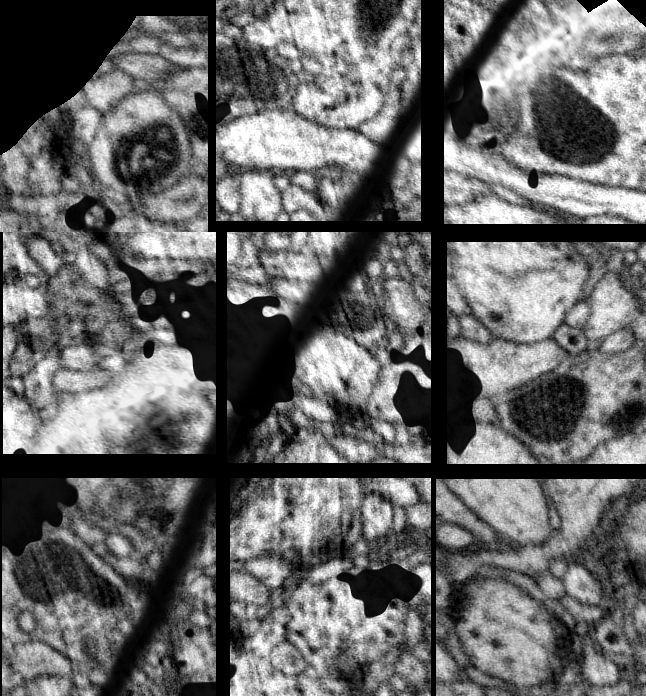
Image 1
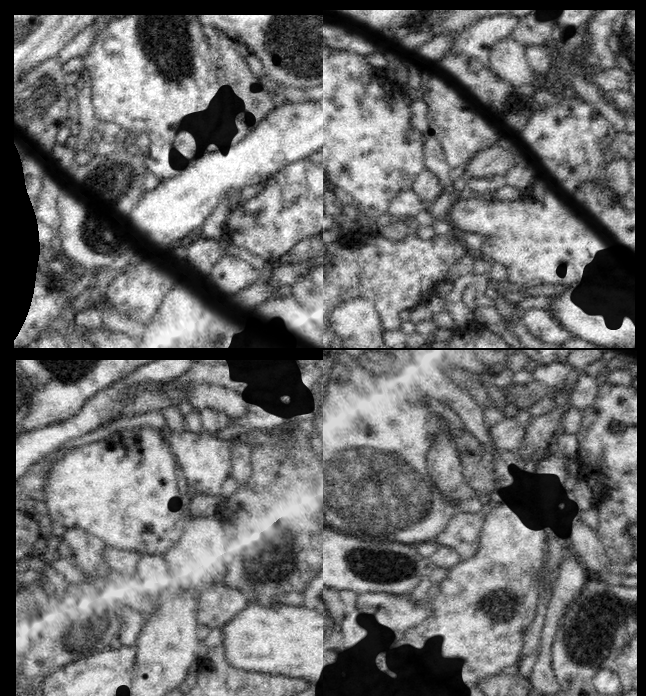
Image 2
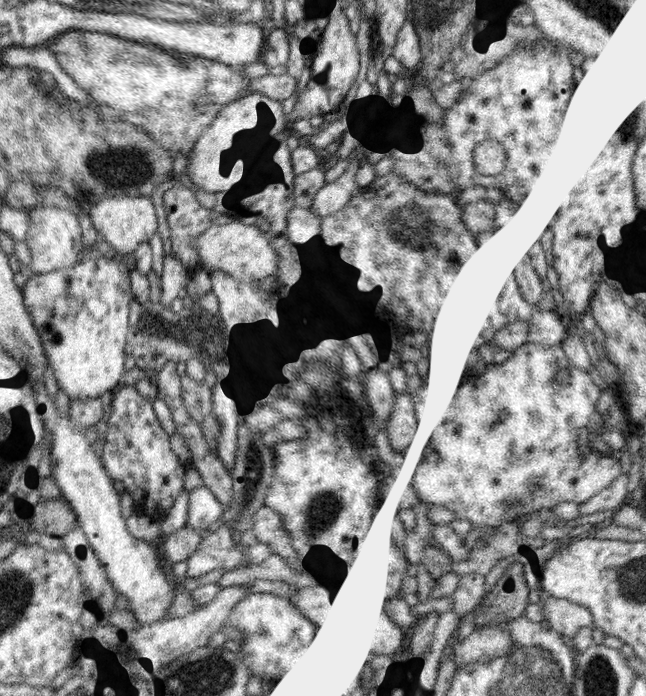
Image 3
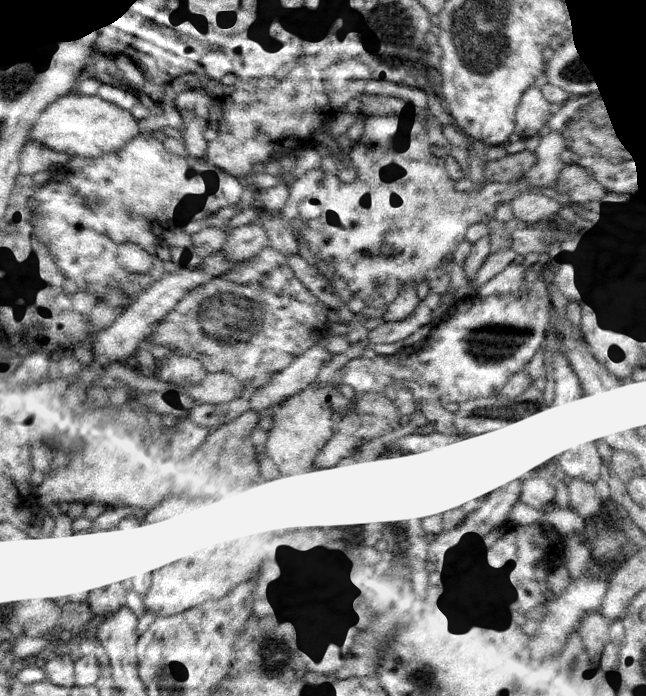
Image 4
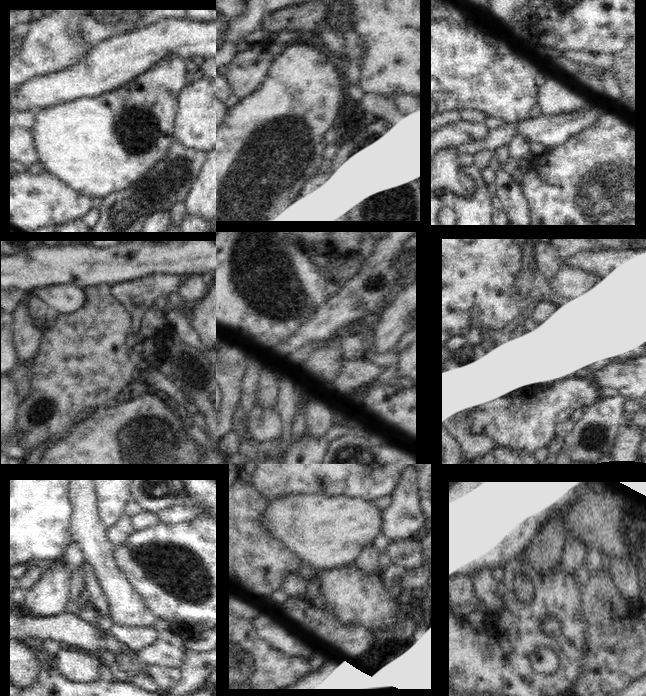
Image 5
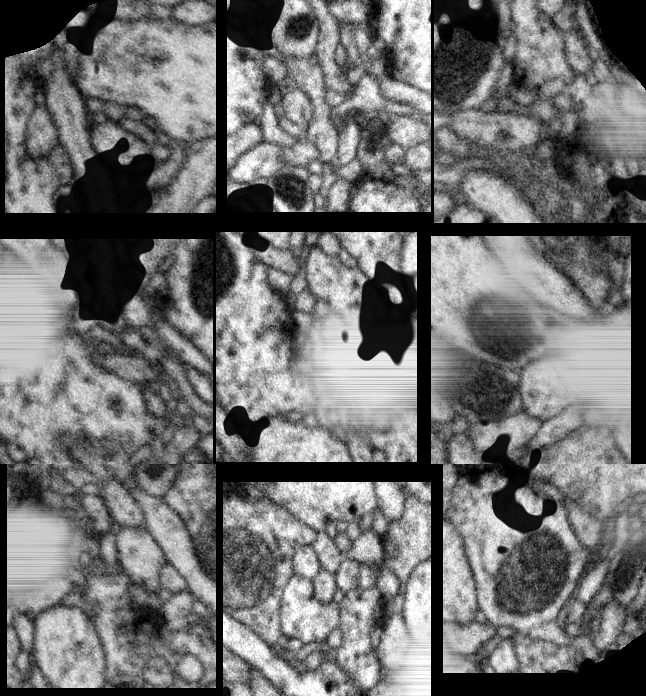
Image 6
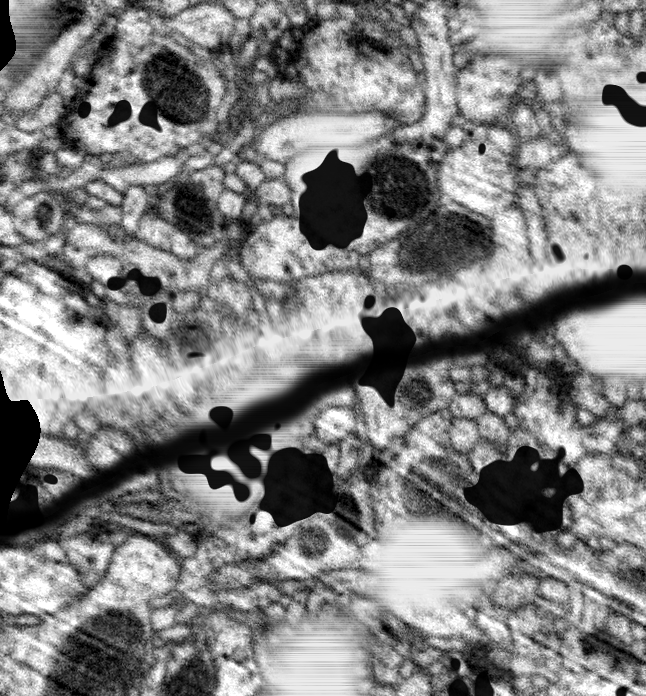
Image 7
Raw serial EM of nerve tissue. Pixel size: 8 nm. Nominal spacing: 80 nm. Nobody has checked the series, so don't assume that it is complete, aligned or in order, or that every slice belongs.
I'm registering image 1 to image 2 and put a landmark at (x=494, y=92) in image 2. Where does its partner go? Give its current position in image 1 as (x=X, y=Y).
(x=346, y=531)

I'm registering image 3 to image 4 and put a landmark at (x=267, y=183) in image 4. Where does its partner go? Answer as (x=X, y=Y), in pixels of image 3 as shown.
(x=586, y=342)

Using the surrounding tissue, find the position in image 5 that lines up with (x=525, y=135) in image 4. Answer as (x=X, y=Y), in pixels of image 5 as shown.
(x=262, y=48)

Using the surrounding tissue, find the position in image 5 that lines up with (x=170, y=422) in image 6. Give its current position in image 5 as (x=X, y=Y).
(x=481, y=180)

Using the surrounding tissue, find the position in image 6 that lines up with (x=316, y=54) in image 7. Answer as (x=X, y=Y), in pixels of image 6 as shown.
(x=584, y=170)

